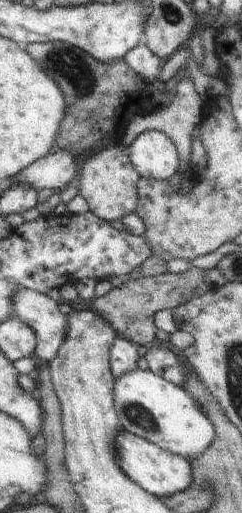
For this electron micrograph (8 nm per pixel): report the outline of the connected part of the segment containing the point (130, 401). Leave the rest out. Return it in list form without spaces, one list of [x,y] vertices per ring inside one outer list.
[[[149,368],[132,369],[114,379],[112,391],[115,411],[122,429],[138,435],[164,450],[186,457],[189,461],[211,443],[215,430],[195,400],[182,388],[155,375]]]

